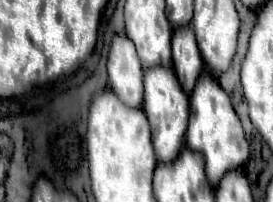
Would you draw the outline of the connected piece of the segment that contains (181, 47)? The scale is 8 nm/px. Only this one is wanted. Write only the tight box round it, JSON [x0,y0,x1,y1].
[172,25,204,93]

